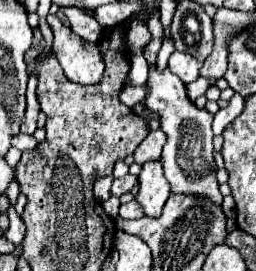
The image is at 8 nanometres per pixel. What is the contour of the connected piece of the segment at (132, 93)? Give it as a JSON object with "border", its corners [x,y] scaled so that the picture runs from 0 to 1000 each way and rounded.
{"border":[[[488,317],[488,325],[480,325],[480,339],[465,347],[465,362],[473,362],[473,376],[480,376],[488,391],[520,399],[535,376],[559,376],[559,362],[566,362],[566,325],[559,325],[559,317],[551,317],[551,325]]]}

